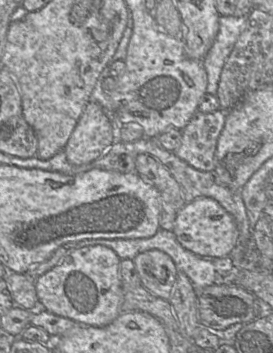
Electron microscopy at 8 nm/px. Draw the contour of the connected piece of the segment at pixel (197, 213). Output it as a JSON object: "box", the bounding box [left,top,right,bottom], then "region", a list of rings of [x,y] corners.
{"box":[172,197,239,257],"region":[[[207,197],[186,203],[177,213],[172,232],[185,249],[203,257],[229,257],[239,239],[233,217],[217,201]]]}

